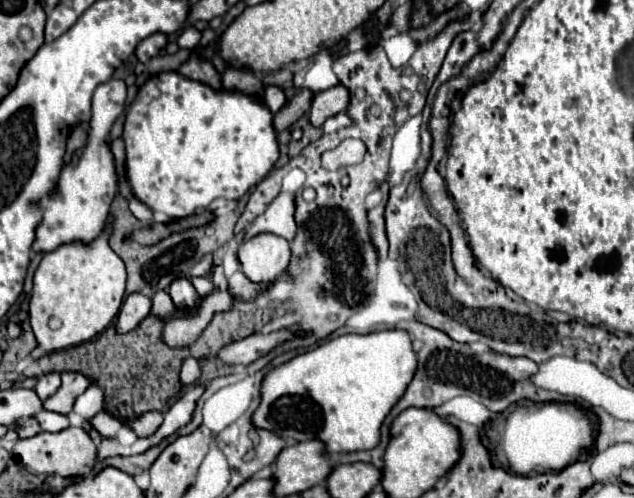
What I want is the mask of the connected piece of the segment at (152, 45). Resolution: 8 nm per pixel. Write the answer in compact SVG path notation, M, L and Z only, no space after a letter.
M154 33L154 35L146 37L146 39L138 45L136 55L138 55L138 59L140 59L142 63L148 63L154 55L158 55L158 51L160 51L162 47L166 47L166 43L168 43L168 39L166 39L164 33Z

